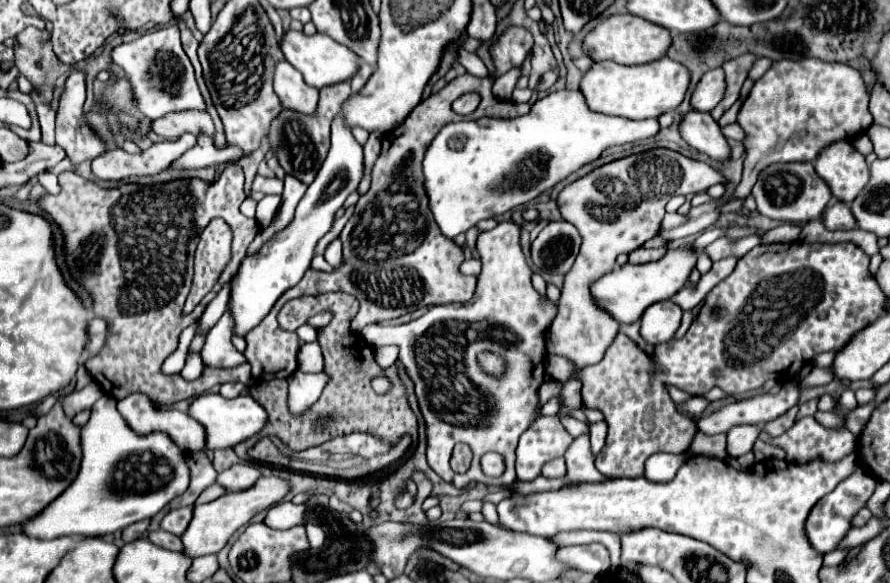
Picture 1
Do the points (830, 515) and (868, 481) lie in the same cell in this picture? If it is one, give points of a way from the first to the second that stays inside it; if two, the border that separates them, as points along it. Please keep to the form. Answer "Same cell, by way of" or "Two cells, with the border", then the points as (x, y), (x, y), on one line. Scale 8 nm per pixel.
Same cell, by way of (826, 507), (839, 490)

